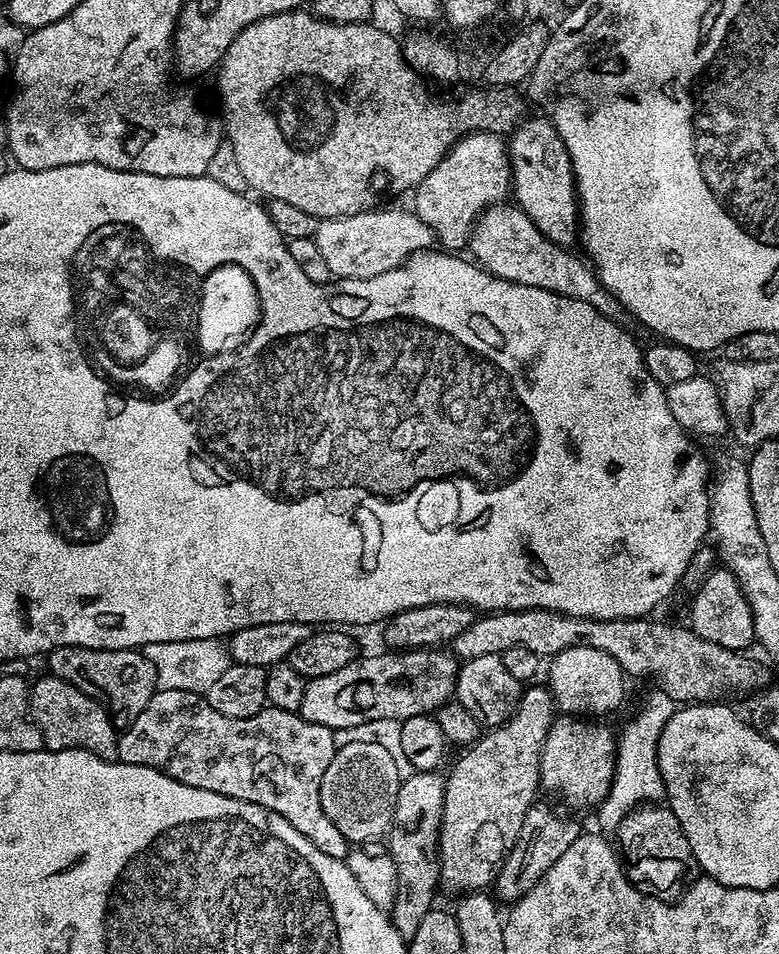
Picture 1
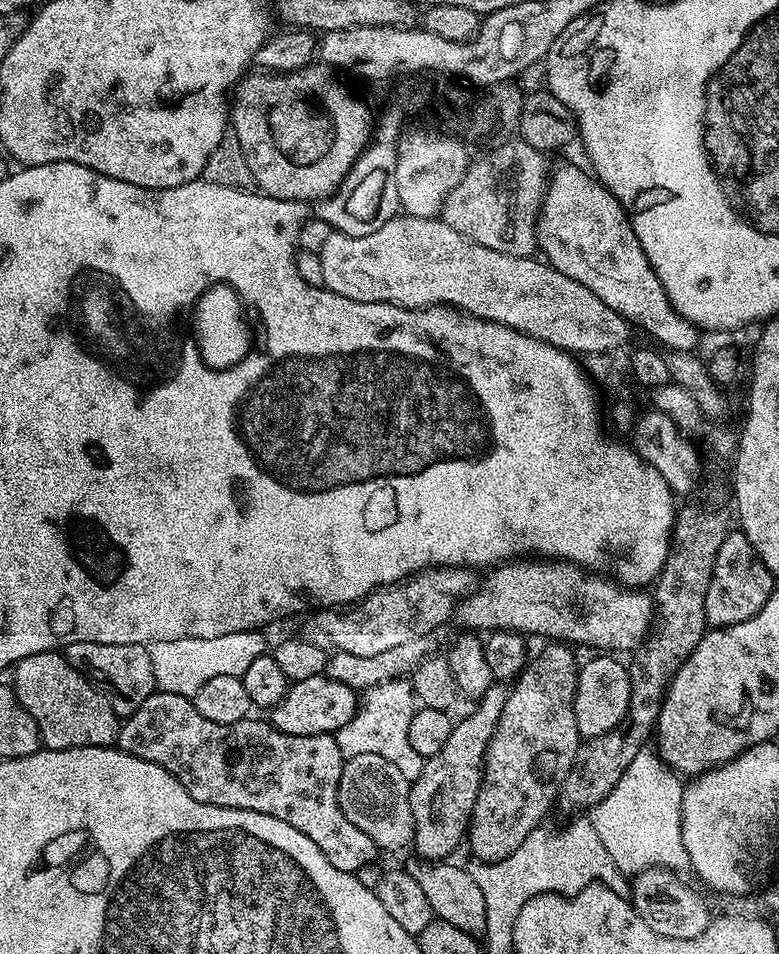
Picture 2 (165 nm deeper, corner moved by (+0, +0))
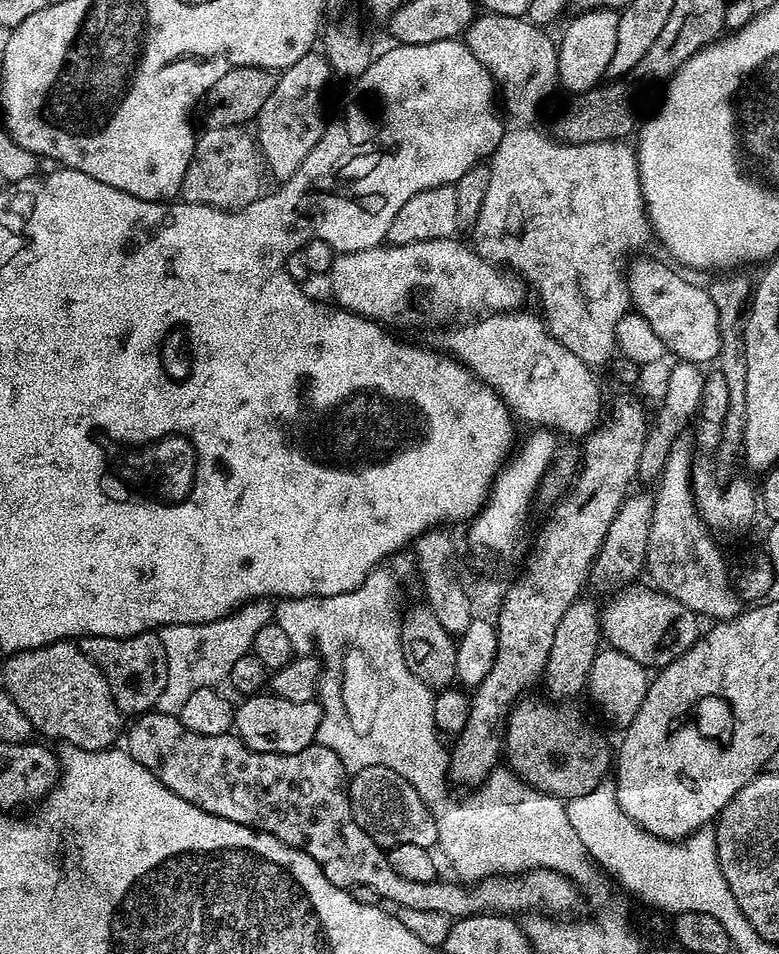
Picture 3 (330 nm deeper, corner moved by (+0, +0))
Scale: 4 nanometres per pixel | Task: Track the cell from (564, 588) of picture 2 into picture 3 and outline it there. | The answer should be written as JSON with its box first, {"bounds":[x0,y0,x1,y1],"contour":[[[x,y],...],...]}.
{"bounds":[599,582,702,670],"contour":[[[633,582],[619,590],[599,609],[600,630],[609,649],[616,649],[629,655],[645,670],[659,670],[674,662],[702,635],[701,621],[682,602],[670,598],[655,587],[643,588],[640,582]]]}

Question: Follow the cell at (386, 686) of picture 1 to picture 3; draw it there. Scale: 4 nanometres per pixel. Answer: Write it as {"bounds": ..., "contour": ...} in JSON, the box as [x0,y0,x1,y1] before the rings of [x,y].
{"bounds":[235,694,322,754],"contour":[[[257,694],[239,701],[235,705],[235,735],[254,752],[277,752],[298,754],[316,743],[316,731],[322,718],[322,710],[316,700],[290,702],[275,694]]]}

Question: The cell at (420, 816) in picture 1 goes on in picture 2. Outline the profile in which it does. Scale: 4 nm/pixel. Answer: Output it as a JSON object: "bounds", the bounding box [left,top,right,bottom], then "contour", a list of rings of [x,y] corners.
{"bounds":[408,682,509,862],"contour":[[[493,682],[475,701],[476,709],[469,716],[464,716],[453,723],[450,730],[450,738],[442,745],[438,754],[427,757],[424,762],[422,774],[411,781],[408,793],[410,794],[410,810],[414,822],[414,834],[412,835],[411,847],[416,848],[415,855],[422,860],[444,862],[456,847],[463,845],[466,840],[468,824],[472,820],[474,802],[478,802],[478,790],[480,783],[484,781],[484,755],[490,746],[490,738],[494,738],[494,730],[498,726],[498,718],[502,718],[502,706],[506,706],[506,698],[509,689],[503,683]]]}

